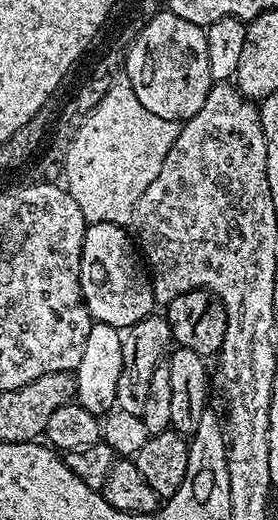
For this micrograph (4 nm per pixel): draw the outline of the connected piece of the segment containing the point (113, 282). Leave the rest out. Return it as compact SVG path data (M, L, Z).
M91 223L81 250L81 293L91 318L125 331L138 324L156 309L149 274L137 253L133 238L121 224Z

